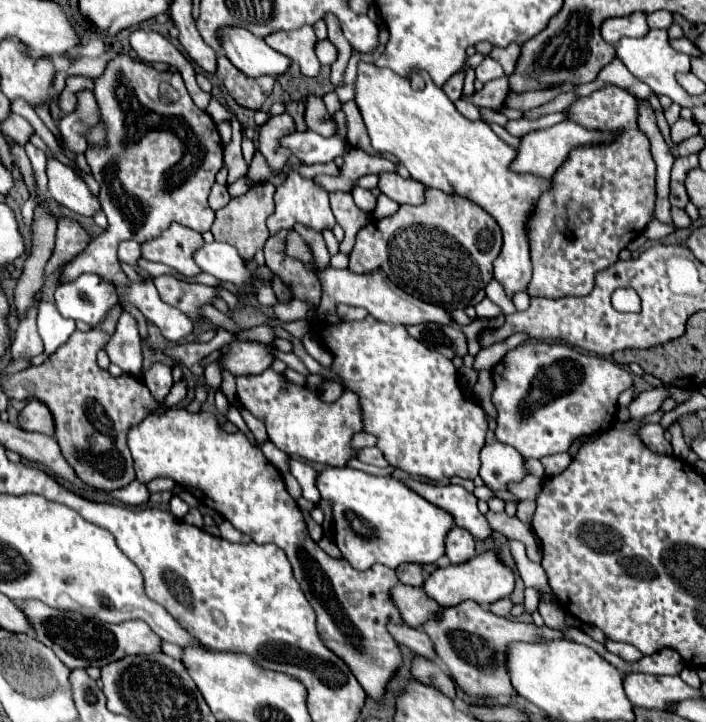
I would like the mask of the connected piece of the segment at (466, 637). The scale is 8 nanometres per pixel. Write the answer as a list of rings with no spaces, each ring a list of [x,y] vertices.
[[[464,601],[462,605],[444,607],[436,615],[424,623],[422,631],[432,639],[434,651],[440,663],[448,669],[452,679],[474,697],[490,697],[490,695],[514,695],[508,671],[504,665],[506,659],[506,645],[512,641],[538,641],[538,639],[560,639],[562,633],[550,627],[536,627],[526,625],[520,621],[512,621],[506,617],[498,617],[490,613],[490,609],[474,603]]]

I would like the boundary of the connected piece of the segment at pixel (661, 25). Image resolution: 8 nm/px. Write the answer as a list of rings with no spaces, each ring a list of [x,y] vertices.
[[[656,11],[648,15],[648,27],[650,29],[668,29],[672,25],[672,13],[668,11]]]

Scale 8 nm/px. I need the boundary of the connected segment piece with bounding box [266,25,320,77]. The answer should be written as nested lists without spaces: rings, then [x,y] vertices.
[[[304,25],[296,31],[278,31],[266,37],[266,43],[286,55],[290,61],[296,61],[300,65],[300,73],[304,77],[316,77],[320,73],[320,61],[314,53],[316,45],[316,35],[314,29]]]

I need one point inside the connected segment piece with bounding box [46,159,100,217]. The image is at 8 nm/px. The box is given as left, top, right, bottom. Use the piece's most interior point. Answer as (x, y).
(64, 186)

